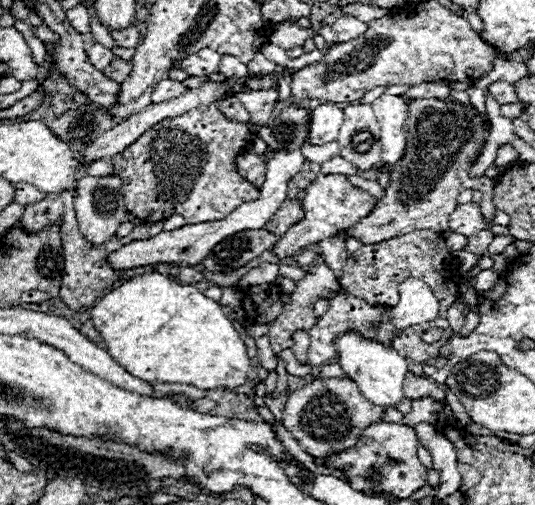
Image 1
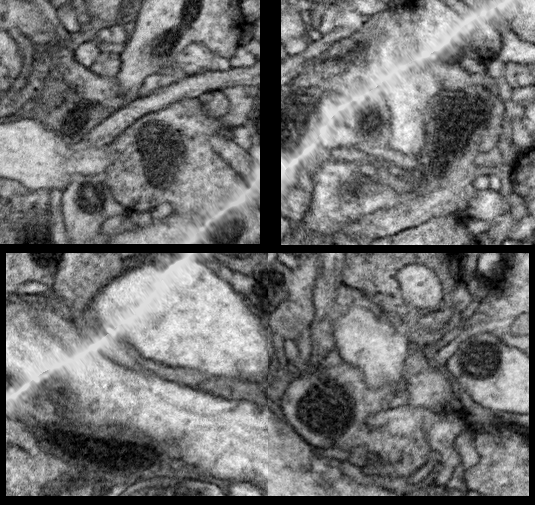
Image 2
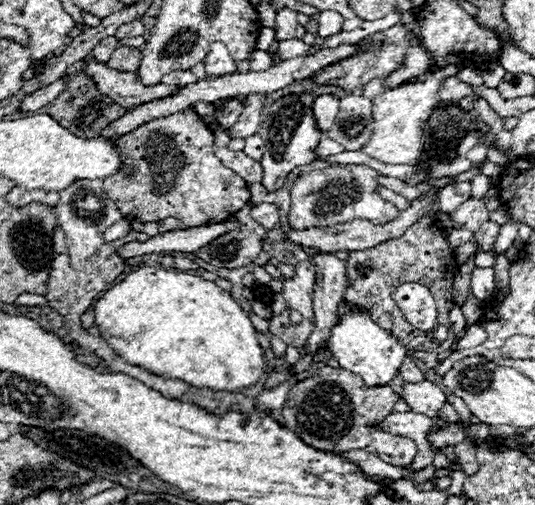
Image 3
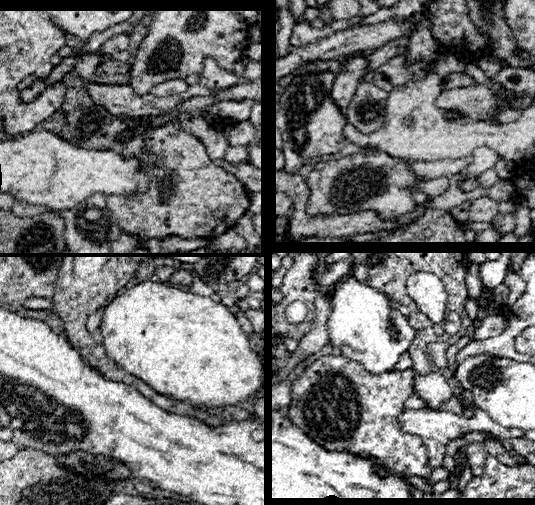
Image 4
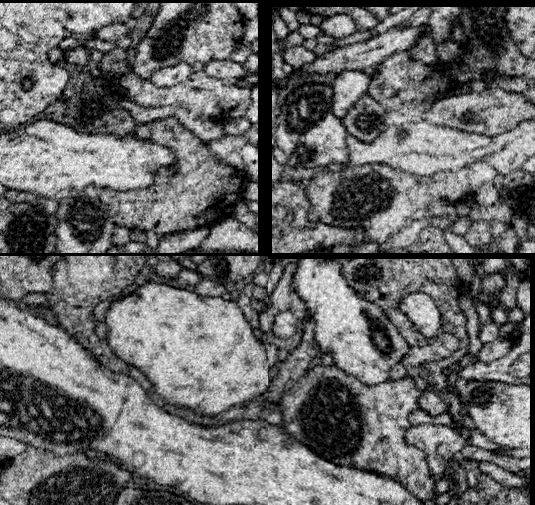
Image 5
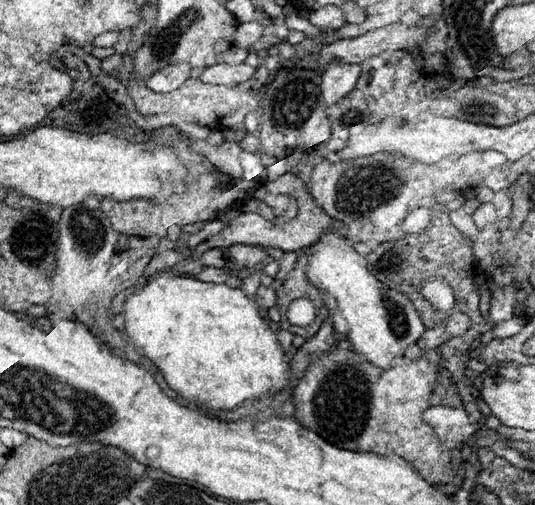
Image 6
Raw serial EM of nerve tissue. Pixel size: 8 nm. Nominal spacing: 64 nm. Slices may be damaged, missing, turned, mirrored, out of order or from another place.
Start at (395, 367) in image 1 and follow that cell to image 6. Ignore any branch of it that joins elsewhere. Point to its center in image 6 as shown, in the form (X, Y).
(382, 324)

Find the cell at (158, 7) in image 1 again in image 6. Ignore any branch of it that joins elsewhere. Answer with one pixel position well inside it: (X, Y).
(190, 21)

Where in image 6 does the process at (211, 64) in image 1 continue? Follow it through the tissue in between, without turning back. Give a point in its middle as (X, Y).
(220, 74)

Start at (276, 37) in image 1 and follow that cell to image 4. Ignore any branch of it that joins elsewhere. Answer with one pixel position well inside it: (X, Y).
(297, 4)

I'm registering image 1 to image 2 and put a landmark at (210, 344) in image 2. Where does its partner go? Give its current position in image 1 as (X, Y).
(198, 359)

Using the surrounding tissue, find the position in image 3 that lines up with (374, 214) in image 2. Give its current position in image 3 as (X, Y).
(353, 224)

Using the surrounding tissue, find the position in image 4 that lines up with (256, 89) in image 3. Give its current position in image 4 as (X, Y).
(252, 99)

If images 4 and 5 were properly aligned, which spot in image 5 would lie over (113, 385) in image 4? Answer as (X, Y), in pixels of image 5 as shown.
(116, 382)

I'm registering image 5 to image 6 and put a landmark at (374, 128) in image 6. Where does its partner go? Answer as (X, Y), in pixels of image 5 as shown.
(369, 139)

